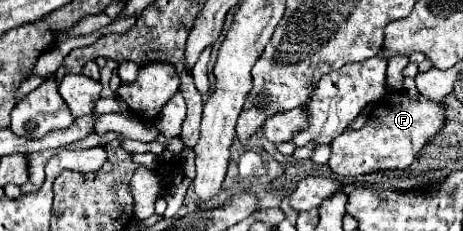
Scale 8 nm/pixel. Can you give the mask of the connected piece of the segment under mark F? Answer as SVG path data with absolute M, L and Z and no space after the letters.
M403 91L387 93L373 109L373 121L357 131L343 131L335 141L331 141L329 167L339 177L355 177L373 171L395 171L407 169L421 147L443 127L445 115L443 105L433 103L425 97L409 99Z

